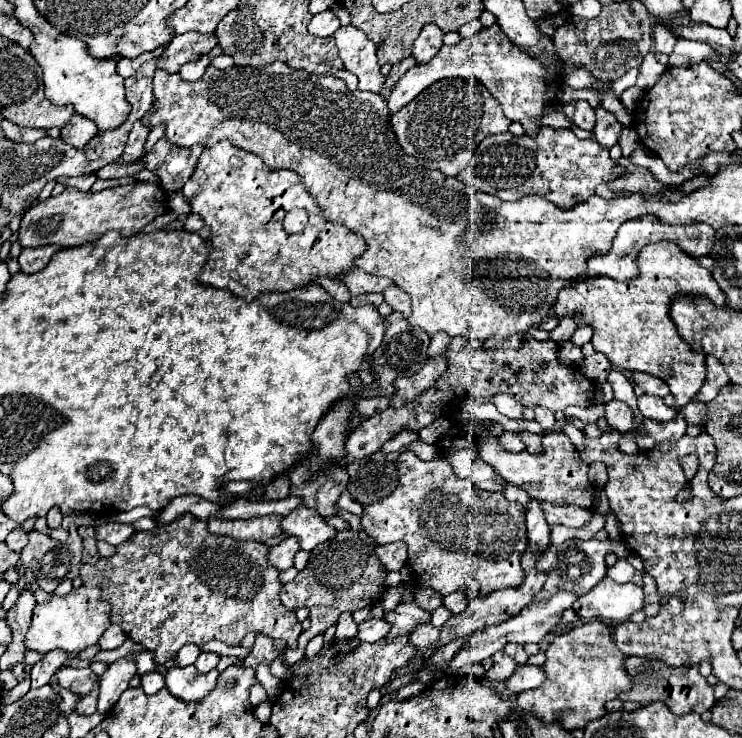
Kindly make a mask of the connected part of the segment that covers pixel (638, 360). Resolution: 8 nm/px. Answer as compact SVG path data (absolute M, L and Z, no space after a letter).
M656 242L644 246L638 254L638 276L630 282L590 276L562 288L554 302L554 316L558 320L570 316L576 324L592 326L594 336L590 342L596 352L602 352L610 364L622 372L646 372L662 378L676 400L674 408L682 410L702 388L706 366L704 354L692 352L692 348L684 344L668 314L676 294L704 294L712 298L716 306L726 304L724 292L720 292L712 274L702 268L696 258L672 242Z

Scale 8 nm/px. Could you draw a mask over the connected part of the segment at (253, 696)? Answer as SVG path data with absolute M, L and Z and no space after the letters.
M254 680L254 684L250 686L250 702L252 702L252 706L258 706L258 704L262 704L266 700L268 700L268 694L266 694L264 686L258 680Z

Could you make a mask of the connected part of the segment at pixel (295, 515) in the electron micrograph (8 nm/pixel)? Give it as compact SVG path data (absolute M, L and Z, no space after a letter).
M298 506L288 516L282 518L280 528L288 536L296 536L300 540L302 550L312 550L316 544L332 538L336 530L324 522L324 518L318 512L312 512L310 508Z

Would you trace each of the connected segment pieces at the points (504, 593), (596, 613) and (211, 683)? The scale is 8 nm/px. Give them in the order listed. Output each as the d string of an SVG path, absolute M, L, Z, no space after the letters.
M534 550L524 552L524 556L522 556L522 568L524 568L524 572L526 572L526 578L524 578L524 582L522 582L520 586L496 590L496 592L488 594L484 600L482 600L482 598L476 598L464 612L454 614L454 616L442 626L440 642L436 644L436 648L440 648L440 644L444 644L444 640L448 640L448 628L456 628L456 632L460 632L460 636L468 636L468 634L472 634L472 632L476 632L476 630L484 630L484 628L488 628L488 626L500 624L500 622L504 622L504 620L520 614L520 610L532 602L532 598L542 590L542 586L544 586L544 582L546 582L546 578L542 576L542 572L536 572L536 560L540 558L540 554L542 554L542 552L534 552Z
M610 578L600 580L596 588L592 588L588 594L580 596L572 610L582 620L610 620L614 624L620 624L628 620L636 610L642 610L644 606L644 592L638 584L626 582L614 582Z
M172 666L166 670L166 688L172 696L188 702L202 700L217 684L218 670L200 674L194 666Z

